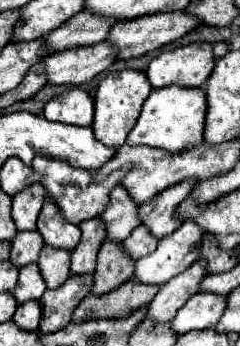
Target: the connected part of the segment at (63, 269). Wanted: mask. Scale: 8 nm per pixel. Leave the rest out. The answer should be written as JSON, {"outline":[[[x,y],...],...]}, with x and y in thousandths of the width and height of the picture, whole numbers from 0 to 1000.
{"outline":[[[179,711],[154,769],[196,832],[246,832],[288,803],[288,728]]]}

